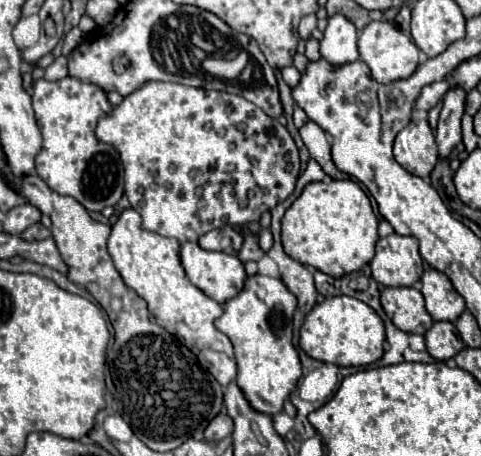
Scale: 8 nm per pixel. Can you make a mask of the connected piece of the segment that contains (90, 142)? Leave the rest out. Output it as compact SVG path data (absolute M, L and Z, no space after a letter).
M65 77L59 81L39 79L33 87L33 111L37 125L43 133L43 149L35 159L35 173L59 195L75 197L87 211L103 211L107 205L117 205L117 201L123 195L123 165L119 153L111 145L101 143L95 137L97 119L109 115L111 109L113 105L109 103L105 91L73 77Z

